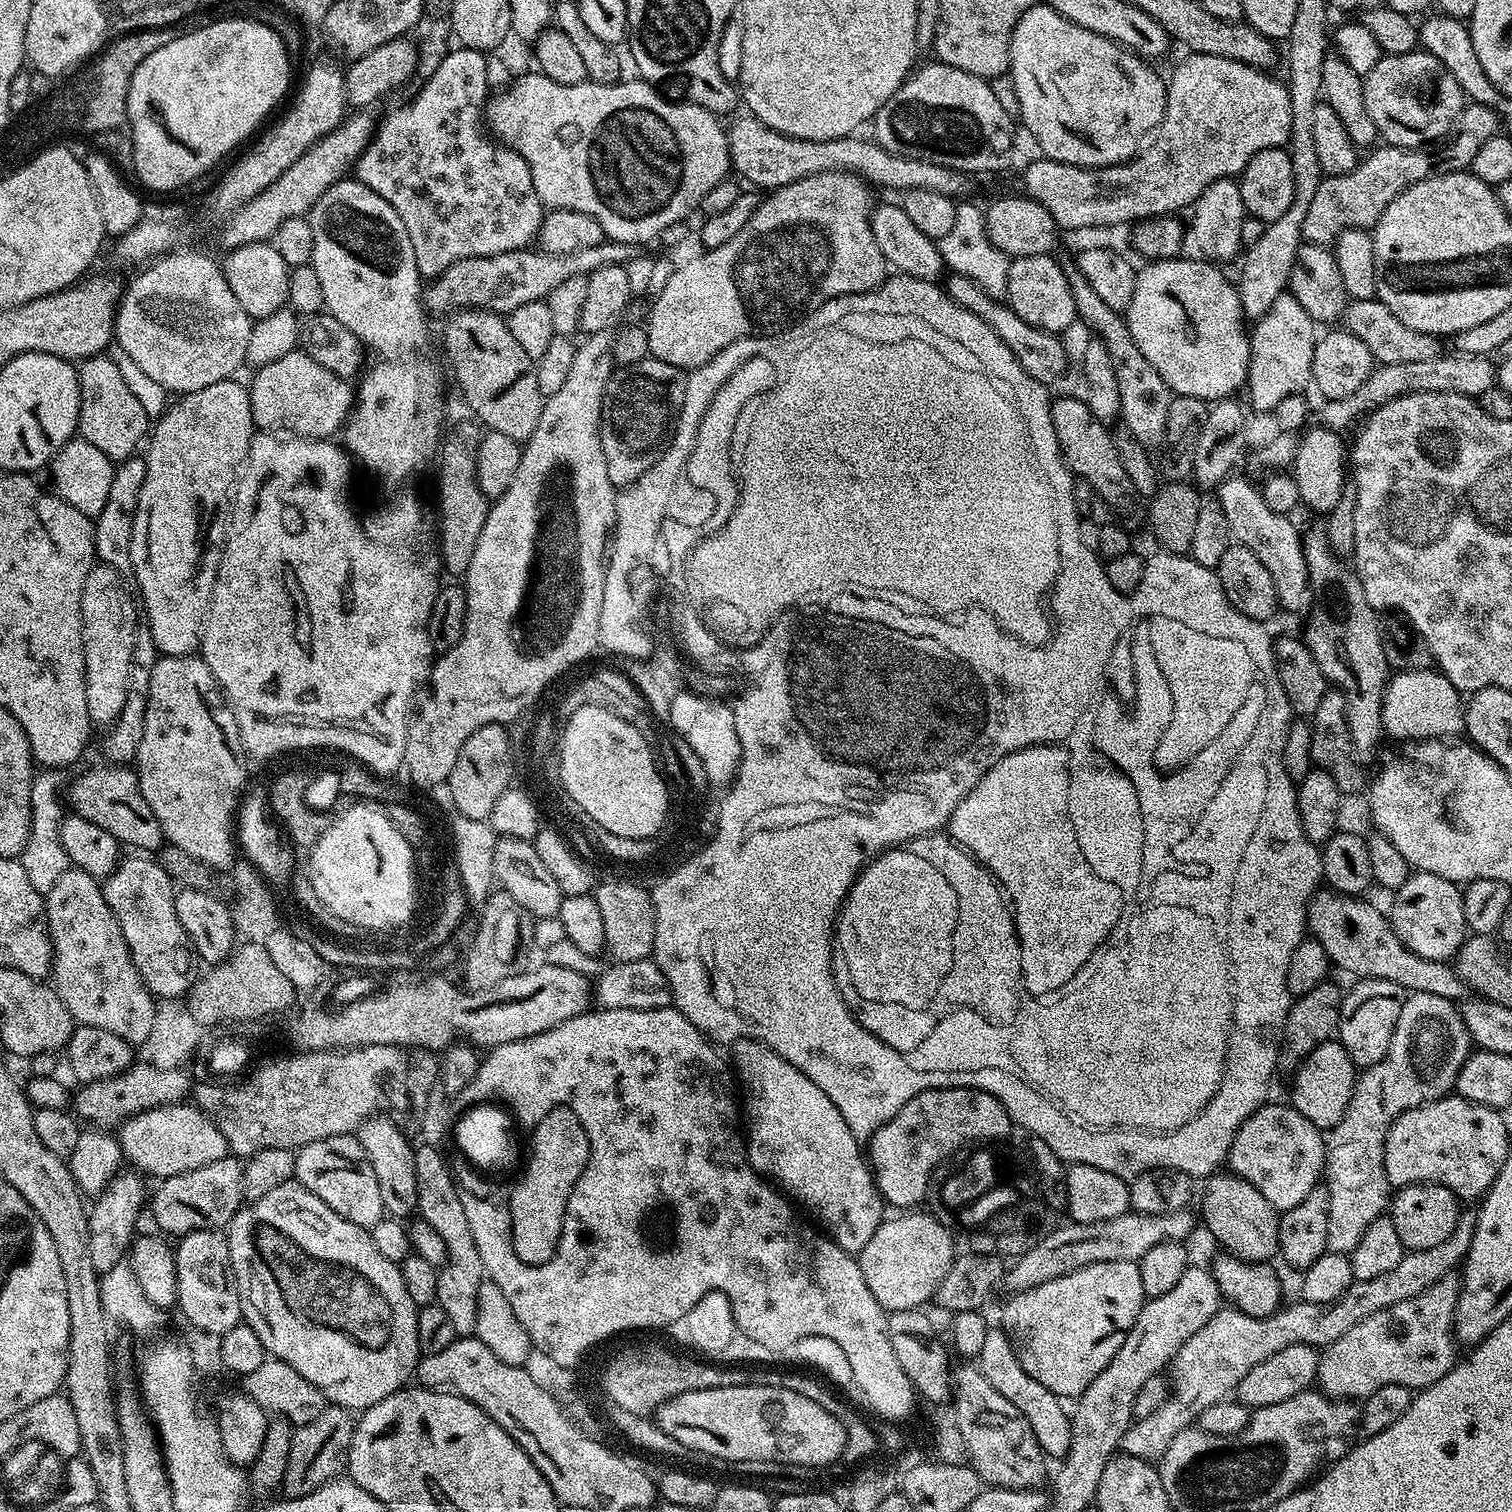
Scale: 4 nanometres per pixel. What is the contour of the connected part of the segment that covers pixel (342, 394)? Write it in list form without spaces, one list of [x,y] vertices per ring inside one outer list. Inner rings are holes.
[[[295,350],[255,369],[252,384],[248,388],[252,422],[257,429],[277,434],[291,434],[296,438],[332,438],[343,429],[354,403],[354,388],[338,374],[330,374],[326,366],[318,366],[303,350]]]

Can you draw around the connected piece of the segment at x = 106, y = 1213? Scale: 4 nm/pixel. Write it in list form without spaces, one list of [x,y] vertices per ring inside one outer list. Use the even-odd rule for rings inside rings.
[[[122,1170],[108,1183],[89,1207],[88,1225],[90,1226],[90,1258],[93,1259],[94,1270],[103,1275],[120,1264],[131,1249],[135,1237],[136,1222],[148,1198],[144,1179],[137,1171]]]

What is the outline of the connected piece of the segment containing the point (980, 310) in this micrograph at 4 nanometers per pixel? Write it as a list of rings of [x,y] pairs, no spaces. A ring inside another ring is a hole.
[[[952,274],[947,277],[947,280],[946,291],[949,298],[958,302],[958,306],[970,310],[970,314],[978,314],[978,318],[982,318],[982,322],[986,322],[986,326],[990,326],[990,330],[994,330],[994,334],[998,334],[1002,342],[1006,342],[1010,354],[1018,358],[1018,366],[1022,366],[1022,370],[1030,374],[1030,378],[1051,385],[1052,380],[1058,379],[1067,370],[1068,352],[1060,341],[1063,339],[1057,333],[1047,332],[1038,326],[1030,326],[1030,322],[1022,322],[1022,318],[1014,314],[1010,305],[1003,300],[990,298],[990,294],[986,294],[986,290],[982,290],[982,286],[978,286],[978,282],[970,278]]]

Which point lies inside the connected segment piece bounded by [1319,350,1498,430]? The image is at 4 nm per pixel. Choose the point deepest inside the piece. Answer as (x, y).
(1459, 373)

